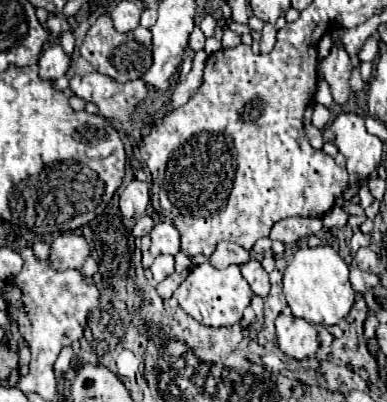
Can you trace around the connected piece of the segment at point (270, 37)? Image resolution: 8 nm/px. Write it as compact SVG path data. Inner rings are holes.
M270 23L265 24L265 28L261 32L260 52L263 54L270 53L277 41L277 30Z

